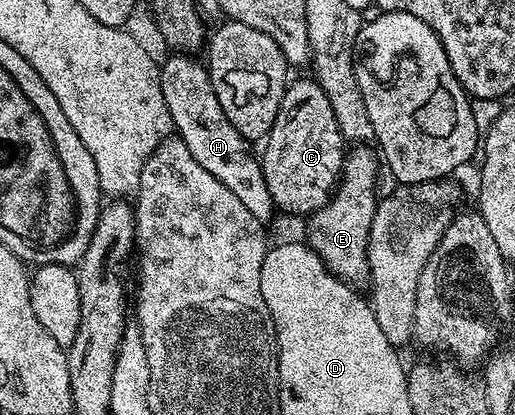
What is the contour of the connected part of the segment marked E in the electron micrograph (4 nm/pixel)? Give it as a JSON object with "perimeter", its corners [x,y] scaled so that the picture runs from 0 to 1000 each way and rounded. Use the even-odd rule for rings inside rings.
{"perimeter":[[[689,347],[672,364],[666,412],[650,441],[650,465],[621,506],[594,528],[594,590],[616,607],[616,617],[623,617],[645,660],[691,694],[711,692],[720,665],[713,624],[713,571],[732,494],[728,446],[736,439],[736,400],[740,410],[738,383],[730,364],[720,359],[713,347]]]}

